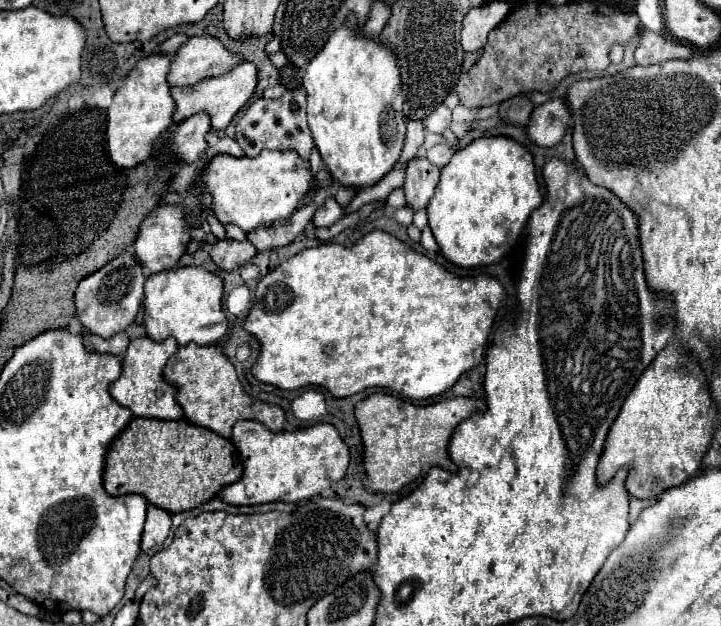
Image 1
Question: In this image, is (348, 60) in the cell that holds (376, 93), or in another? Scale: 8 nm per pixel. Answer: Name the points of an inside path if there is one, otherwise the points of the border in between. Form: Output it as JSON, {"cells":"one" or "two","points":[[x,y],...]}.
{"cells":"one","points":[[351,80]]}

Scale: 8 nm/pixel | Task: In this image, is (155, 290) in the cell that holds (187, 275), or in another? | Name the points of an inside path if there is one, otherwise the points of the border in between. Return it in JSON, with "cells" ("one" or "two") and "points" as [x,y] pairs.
{"cells":"one","points":[[160,299]]}

